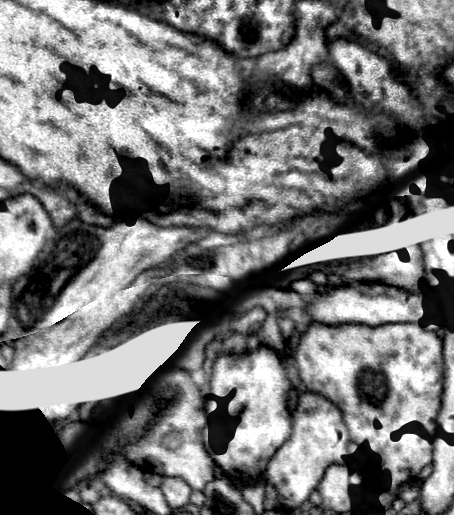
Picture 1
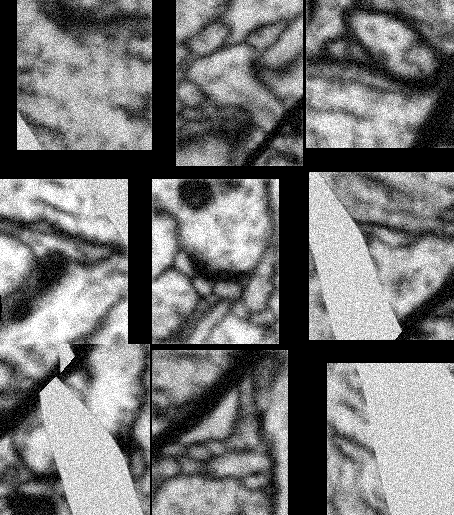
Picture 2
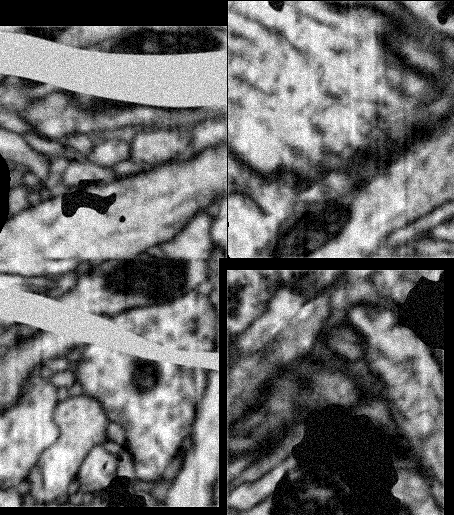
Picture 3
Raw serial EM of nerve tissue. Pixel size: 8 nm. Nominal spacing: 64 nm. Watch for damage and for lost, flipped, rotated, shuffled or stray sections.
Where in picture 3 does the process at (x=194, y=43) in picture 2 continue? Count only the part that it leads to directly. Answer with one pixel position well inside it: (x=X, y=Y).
(x=79, y=141)

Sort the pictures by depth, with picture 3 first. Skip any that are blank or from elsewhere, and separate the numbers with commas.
3, 1, 2

